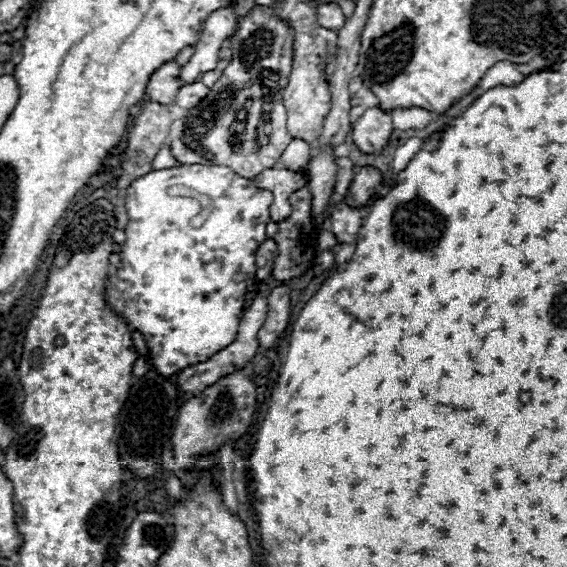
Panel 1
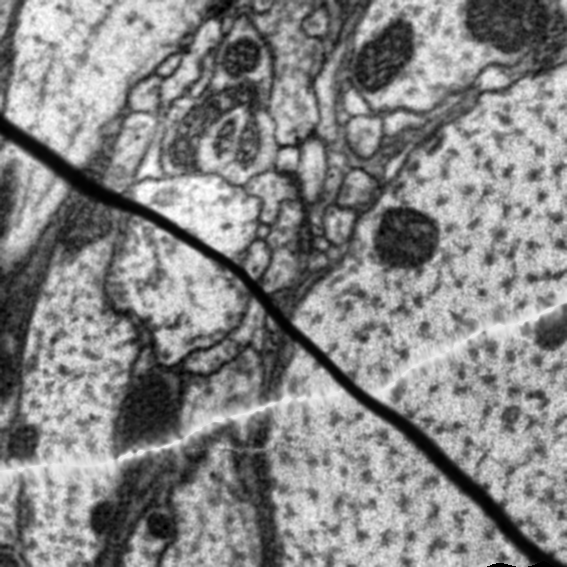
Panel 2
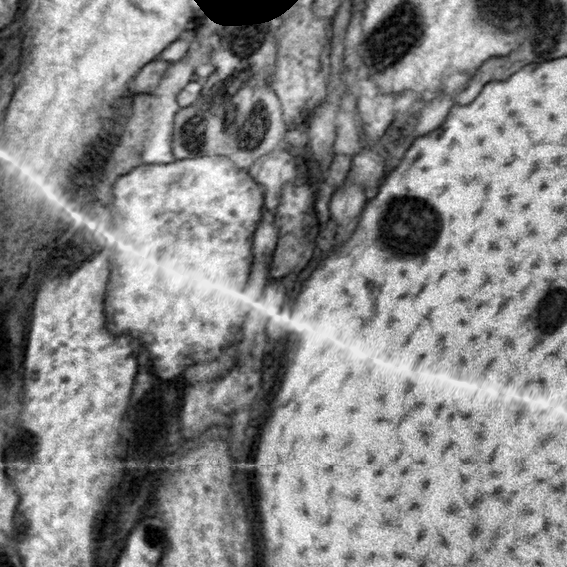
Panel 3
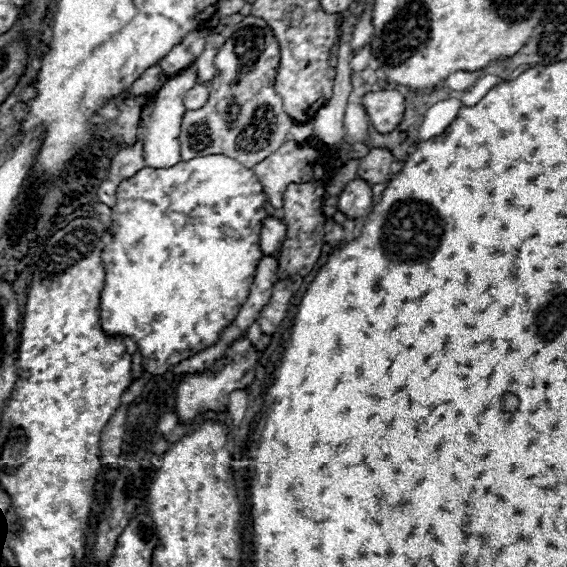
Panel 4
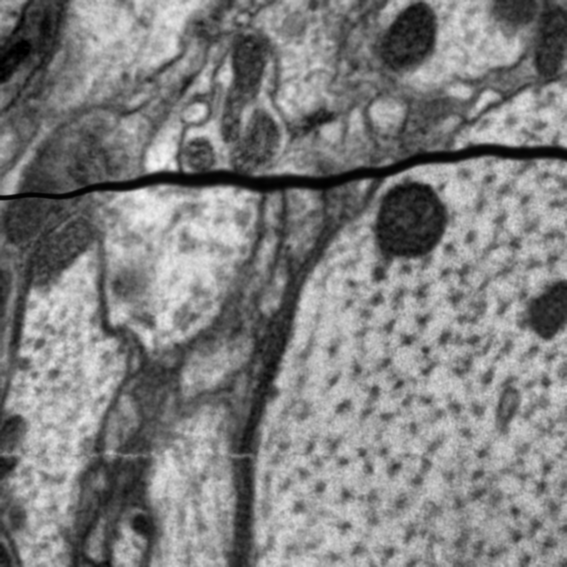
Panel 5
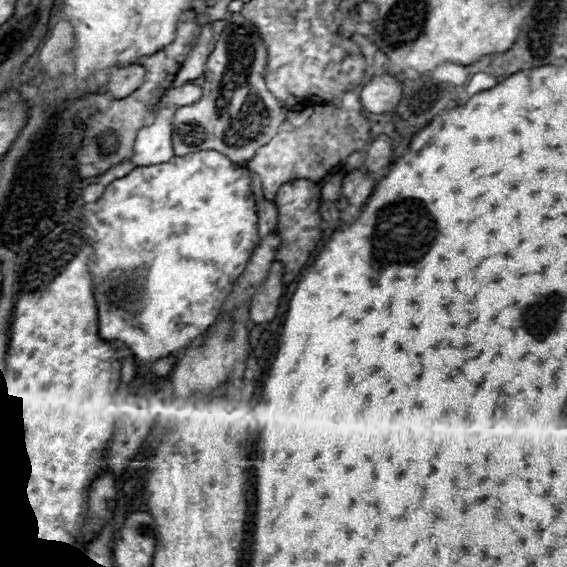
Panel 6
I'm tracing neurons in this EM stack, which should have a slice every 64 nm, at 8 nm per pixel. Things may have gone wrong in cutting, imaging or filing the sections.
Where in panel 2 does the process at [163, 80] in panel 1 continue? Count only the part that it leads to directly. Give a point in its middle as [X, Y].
[146, 98]

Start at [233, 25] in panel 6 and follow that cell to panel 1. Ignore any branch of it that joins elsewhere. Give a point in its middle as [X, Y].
[242, 124]

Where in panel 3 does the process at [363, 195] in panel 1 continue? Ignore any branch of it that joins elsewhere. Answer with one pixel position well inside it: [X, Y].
[367, 169]

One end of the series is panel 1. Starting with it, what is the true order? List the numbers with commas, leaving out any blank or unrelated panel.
1, 2, 3, 4, 5, 6

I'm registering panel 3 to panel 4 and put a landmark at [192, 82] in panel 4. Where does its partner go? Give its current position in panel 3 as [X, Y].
[186, 79]

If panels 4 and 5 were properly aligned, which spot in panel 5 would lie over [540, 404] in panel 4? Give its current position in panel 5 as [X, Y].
[540, 400]

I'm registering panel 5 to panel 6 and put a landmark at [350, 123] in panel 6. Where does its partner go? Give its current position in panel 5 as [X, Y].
[358, 138]

